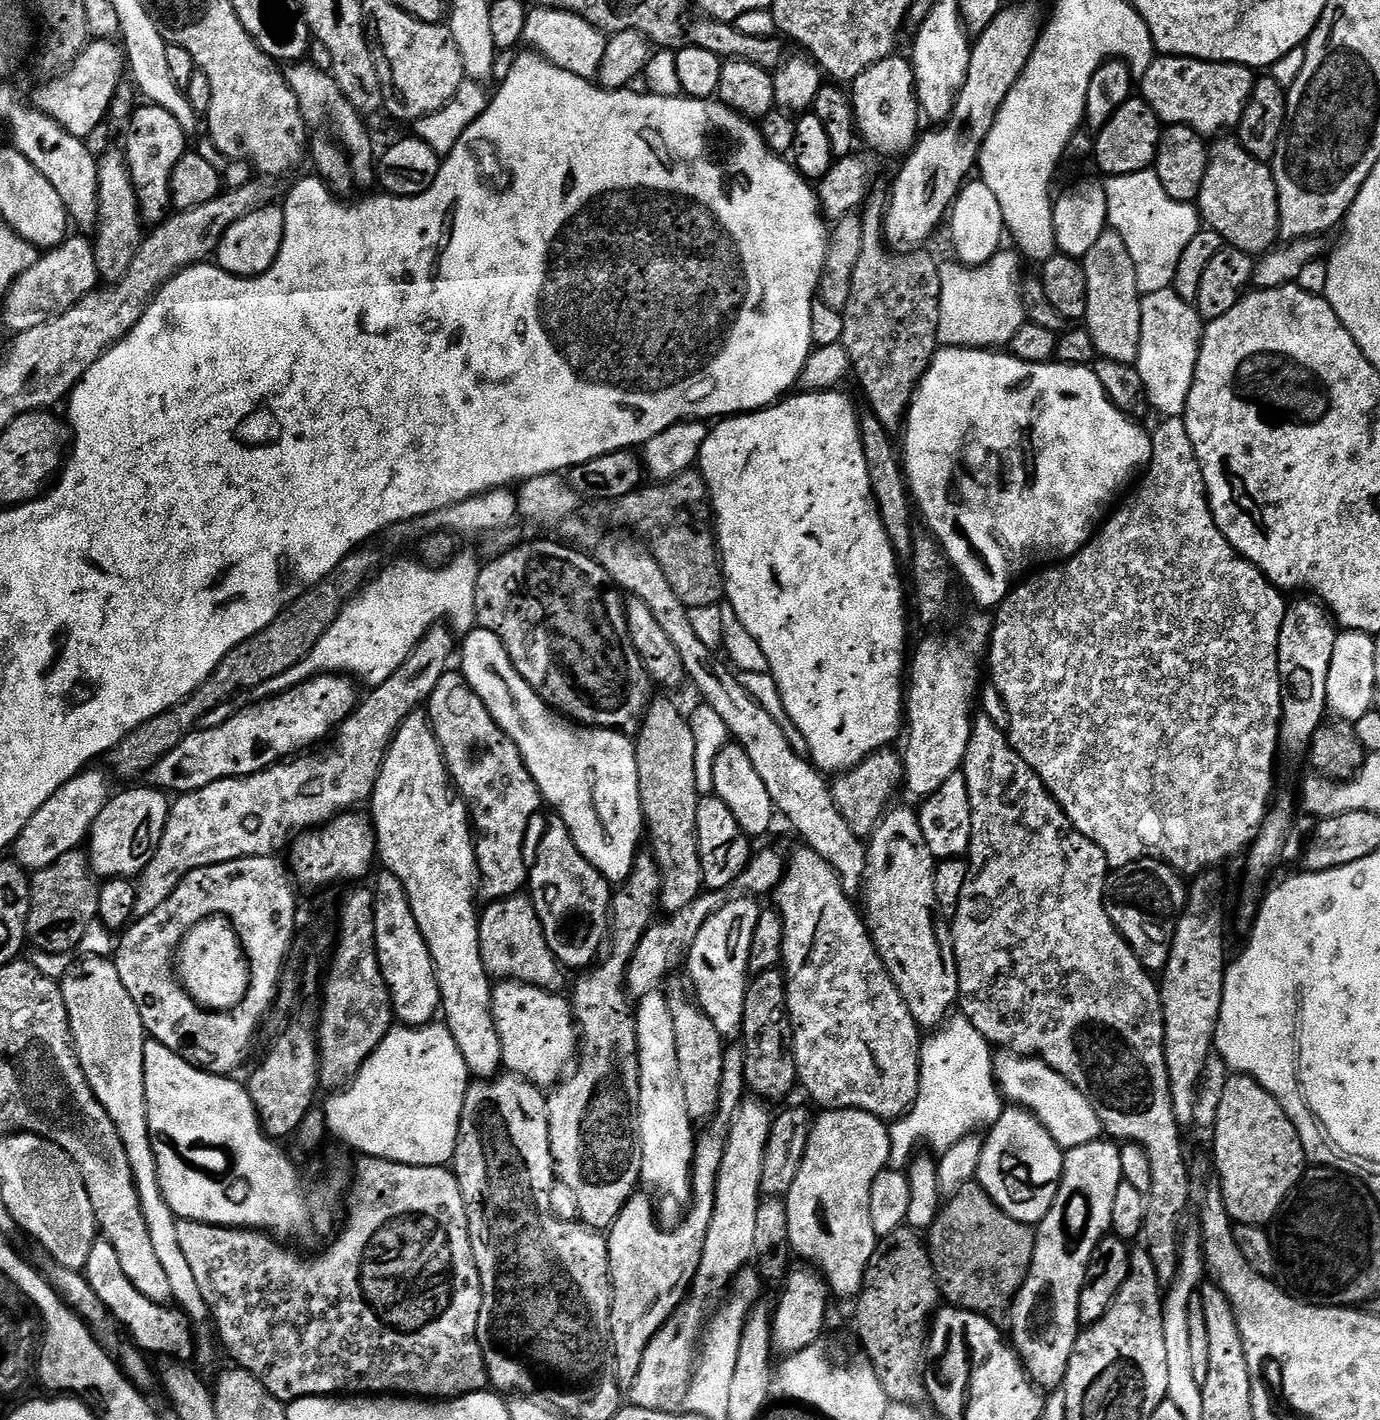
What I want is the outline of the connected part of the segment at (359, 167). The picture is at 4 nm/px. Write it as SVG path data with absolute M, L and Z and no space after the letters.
M292 62L283 69L288 79L290 90L298 98L298 106L302 110L305 121L312 126L320 126L323 120L329 120L331 127L338 133L338 139L343 144L350 158L350 170L354 170L354 178L362 189L375 185L378 180L378 148L372 145L372 136L368 133L365 117L356 111L354 106L342 94L338 82L327 71L318 69L311 62Z

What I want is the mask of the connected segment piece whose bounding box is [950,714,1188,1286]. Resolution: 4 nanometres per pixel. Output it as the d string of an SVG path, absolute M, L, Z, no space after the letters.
M980 714L973 719L970 746L966 746L966 758L962 771L966 778L966 790L970 794L972 837L966 853L968 877L964 883L962 898L958 902L958 910L950 920L952 945L956 955L960 983L959 1011L971 1022L974 1030L978 1030L978 1034L985 1036L989 1044L997 1049L1007 1050L1017 1056L1035 1058L1053 1068L1058 1074L1062 1074L1062 1078L1070 1081L1094 1106L1100 1119L1101 1129L1109 1137L1144 1147L1150 1158L1151 1181L1150 1190L1146 1194L1148 1201L1146 1202L1142 1246L1150 1254L1150 1262L1154 1262L1154 1274L1158 1274L1161 1285L1167 1286L1175 1278L1180 1265L1182 1243L1180 1227L1183 1226L1184 1215L1188 1212L1188 1160L1184 1157L1184 1140L1180 1137L1182 1125L1174 1118L1170 1098L1170 1078L1166 1070L1166 1054L1164 1053L1164 1015L1159 983L1154 979L1153 973L1144 968L1142 962L1138 962L1134 950L1130 950L1130 946L1124 941L1122 934L1118 934L1114 922L1110 922L1106 914L1104 885L1108 882L1110 869L1104 851L1074 827L1070 818L1061 810L1060 803L1052 797L1051 792L1042 782L1039 774L1014 750L1014 746L1008 740L1007 731L998 727L989 716Z

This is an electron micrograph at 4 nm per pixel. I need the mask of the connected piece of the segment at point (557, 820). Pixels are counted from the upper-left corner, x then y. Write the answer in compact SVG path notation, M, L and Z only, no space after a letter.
M553 815L551 819L552 821L545 826L544 833L540 836L536 857L533 860L531 857L526 892L532 897L534 910L538 910L538 918L542 922L542 930L546 934L546 946L550 946L554 958L565 969L587 970L597 963L606 944L608 914L612 911L614 888L593 864L586 862L586 858L580 853L578 846L574 846L574 838L570 834L566 822L562 822L562 818L557 815Z

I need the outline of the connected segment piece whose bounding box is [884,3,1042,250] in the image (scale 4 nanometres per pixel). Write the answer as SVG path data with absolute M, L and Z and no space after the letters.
M1009 3L1000 11L998 18L994 18L994 22L990 22L990 26L986 26L986 30L975 37L970 54L970 70L958 94L958 102L954 102L954 110L948 115L948 119L937 127L940 128L937 132L925 131L917 139L915 148L907 153L905 160L908 161L901 166L900 173L892 184L888 210L884 217L884 234L889 245L901 244L901 249L904 250L927 245L924 243L935 234L936 227L943 220L945 223L961 188L977 167L980 151L994 126L994 118L998 118L998 110L1002 110L1002 102L1006 102L1006 94L1010 94L1014 82L1018 82L1018 78L1026 70L1026 62L1030 62L1030 54L1040 41L1041 31L1040 12L1034 5Z

